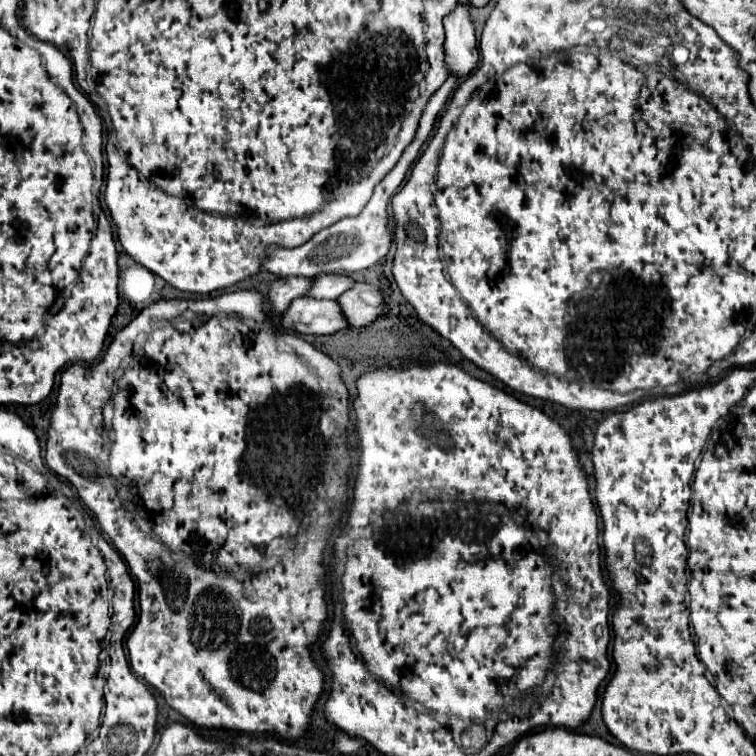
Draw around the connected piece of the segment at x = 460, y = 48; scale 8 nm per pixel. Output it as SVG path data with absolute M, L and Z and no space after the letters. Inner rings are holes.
M459 3L451 15L445 17L445 51L447 51L447 63L451 69L451 75L457 77L467 77L477 61L479 61L479 51L477 51L477 37L475 37L475 25L469 13L471 5Z

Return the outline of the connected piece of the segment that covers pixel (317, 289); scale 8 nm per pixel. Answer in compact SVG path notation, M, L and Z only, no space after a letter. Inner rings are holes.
M339 273L319 275L315 279L315 285L309 291L309 295L311 297L319 297L319 299L339 299L355 283L357 283L355 279L351 279L349 275L343 275L343 273L341 275Z

